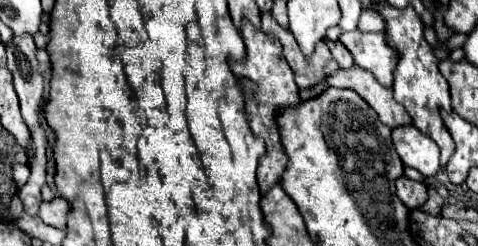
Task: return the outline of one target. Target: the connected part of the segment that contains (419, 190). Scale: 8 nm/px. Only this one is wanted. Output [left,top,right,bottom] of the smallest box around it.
[397,175,427,209]

